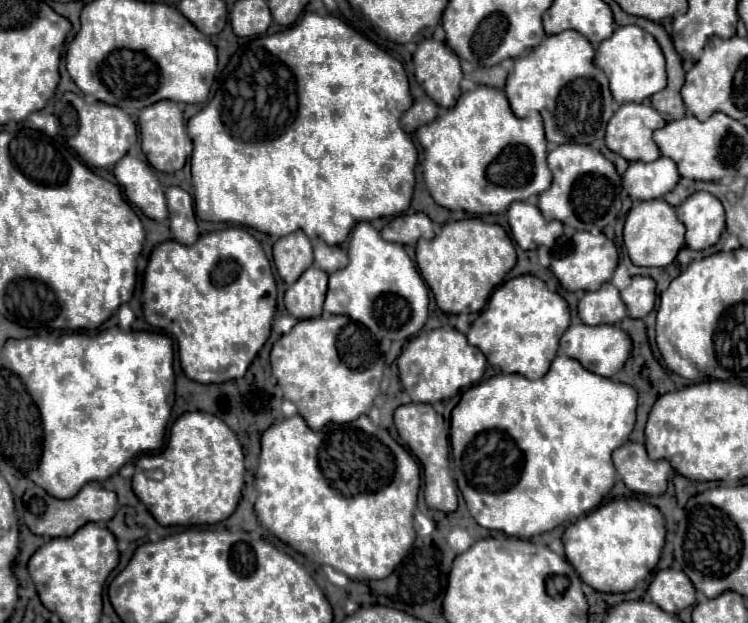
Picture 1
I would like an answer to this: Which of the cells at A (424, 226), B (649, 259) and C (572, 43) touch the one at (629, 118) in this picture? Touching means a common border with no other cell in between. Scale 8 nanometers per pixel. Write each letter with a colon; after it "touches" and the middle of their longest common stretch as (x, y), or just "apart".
A: apart
B: apart
C: touches (607, 123)

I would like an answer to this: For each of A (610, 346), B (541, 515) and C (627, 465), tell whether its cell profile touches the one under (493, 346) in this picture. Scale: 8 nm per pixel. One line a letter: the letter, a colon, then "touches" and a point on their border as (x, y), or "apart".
A: touches (561, 337)
B: touches (526, 376)
C: apart

